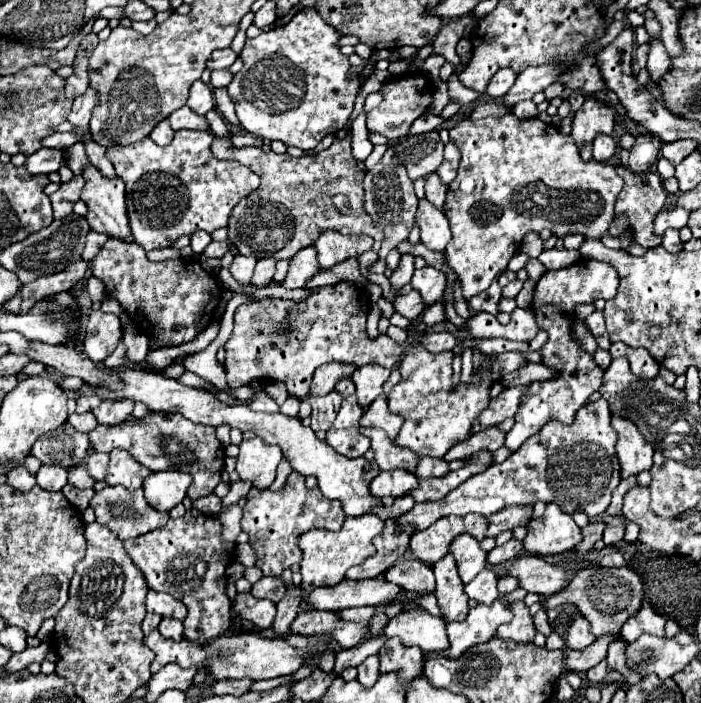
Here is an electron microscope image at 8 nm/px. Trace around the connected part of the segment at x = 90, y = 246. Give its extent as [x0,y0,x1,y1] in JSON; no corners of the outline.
[82,230,108,262]

